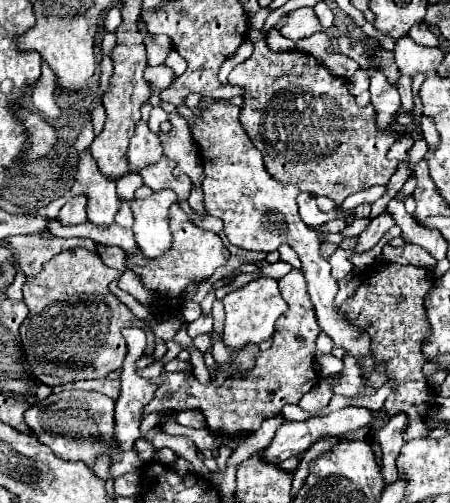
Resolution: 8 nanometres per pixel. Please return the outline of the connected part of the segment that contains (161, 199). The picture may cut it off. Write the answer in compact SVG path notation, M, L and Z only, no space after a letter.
M171 189L151 193L149 197L135 199L131 203L131 211L135 217L135 241L147 257L157 257L171 249L167 211L173 203L177 203L177 197L175 193L171 193Z

